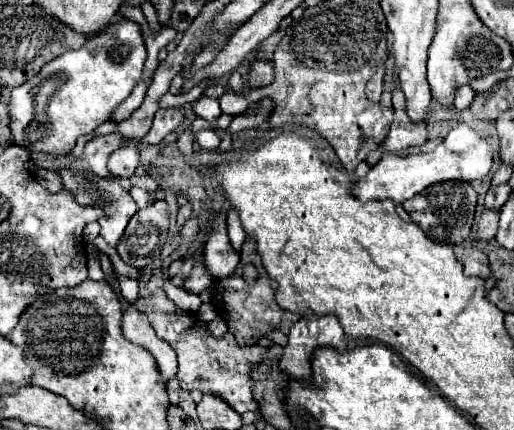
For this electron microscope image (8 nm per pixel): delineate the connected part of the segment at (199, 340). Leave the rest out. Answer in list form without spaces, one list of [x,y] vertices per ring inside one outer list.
[[[164,290],[156,292],[150,300],[136,300],[136,306],[140,310],[144,310],[150,318],[152,328],[156,330],[156,334],[166,340],[174,352],[178,354],[178,380],[180,386],[184,390],[200,390],[204,394],[218,394],[222,396],[228,404],[232,404],[232,408],[240,414],[248,412],[248,410],[258,410],[258,402],[252,396],[252,368],[260,364],[260,360],[266,354],[266,348],[262,346],[246,346],[240,348],[236,346],[236,340],[232,338],[232,334],[228,332],[222,340],[216,340],[214,336],[210,336],[206,324],[200,320],[198,314],[182,314],[176,320],[170,320],[174,314],[174,302],[166,296]]]

